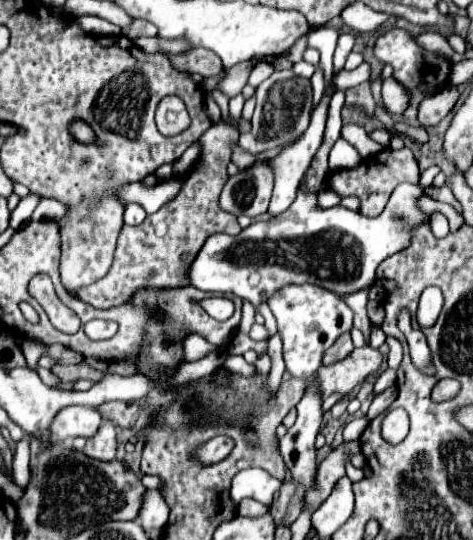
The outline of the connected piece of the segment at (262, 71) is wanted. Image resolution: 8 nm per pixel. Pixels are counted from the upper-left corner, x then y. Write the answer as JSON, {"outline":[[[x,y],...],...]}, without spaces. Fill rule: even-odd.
{"outline":[[[259,62],[253,70],[251,70],[251,76],[249,76],[249,84],[251,86],[259,86],[265,78],[269,78],[269,74],[273,74],[273,66],[269,62]]]}

